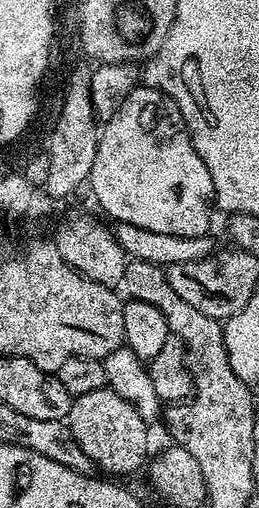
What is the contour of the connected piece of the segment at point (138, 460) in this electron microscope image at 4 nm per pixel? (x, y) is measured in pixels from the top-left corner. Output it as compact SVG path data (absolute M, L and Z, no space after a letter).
M110 387L76 396L67 424L75 441L79 443L79 448L91 459L94 468L102 467L106 476L129 475L141 466L141 470L146 466L150 424L139 417L131 401L123 401L123 397L119 397L119 393L115 393Z

